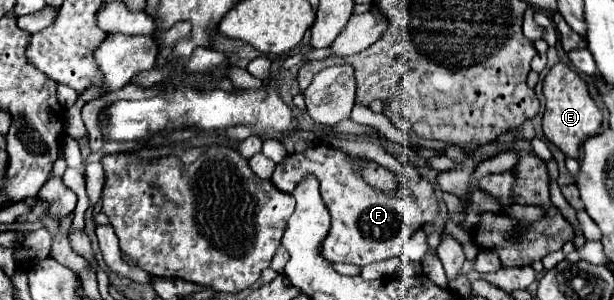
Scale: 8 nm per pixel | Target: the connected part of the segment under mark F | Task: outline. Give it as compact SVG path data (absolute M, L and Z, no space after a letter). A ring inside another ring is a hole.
M312 145L302 153L286 155L280 163L276 163L276 169L270 179L278 189L292 193L294 185L308 173L320 179L320 193L330 211L332 225L326 241L322 243L322 255L332 263L344 261L364 267L368 263L400 255L404 243L412 237L412 233L426 225L436 211L436 197L428 179L422 177L418 183L410 183L408 179L404 179L400 187L400 191L404 191L402 195L378 193L376 189L370 189L366 181L362 181L358 169L352 165L344 151L326 145ZM406 227L412 231L408 231Z

